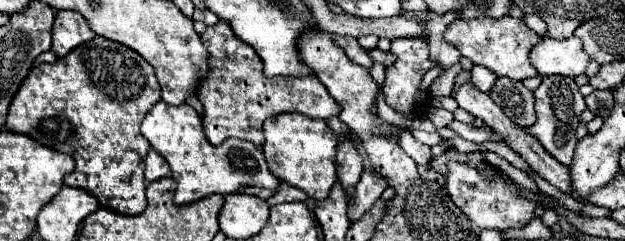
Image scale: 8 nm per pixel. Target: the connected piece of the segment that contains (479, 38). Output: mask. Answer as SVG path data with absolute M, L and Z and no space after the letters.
M473 18L473 20L455 20L447 32L445 40L459 48L459 52L469 58L473 64L485 66L497 76L509 76L511 80L525 80L539 76L539 72L529 62L529 52L541 42L541 36L529 30L519 18Z

